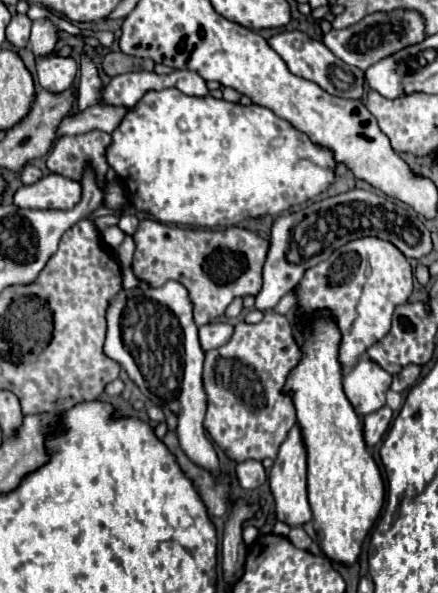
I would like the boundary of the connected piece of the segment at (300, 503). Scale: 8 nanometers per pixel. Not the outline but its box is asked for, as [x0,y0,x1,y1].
[269,426,311,526]

